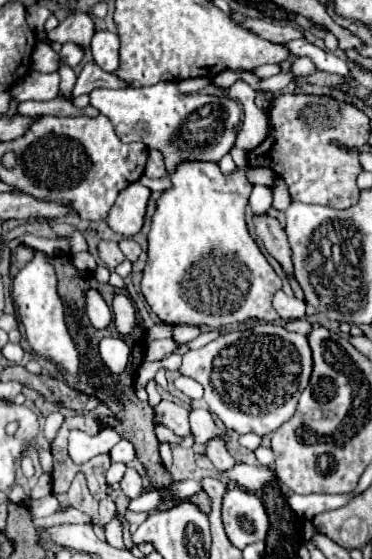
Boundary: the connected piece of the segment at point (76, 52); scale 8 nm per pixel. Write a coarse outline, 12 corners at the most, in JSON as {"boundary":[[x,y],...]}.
{"boundary":[[65,43],[61,63],[77,67],[83,59],[83,47]]}

